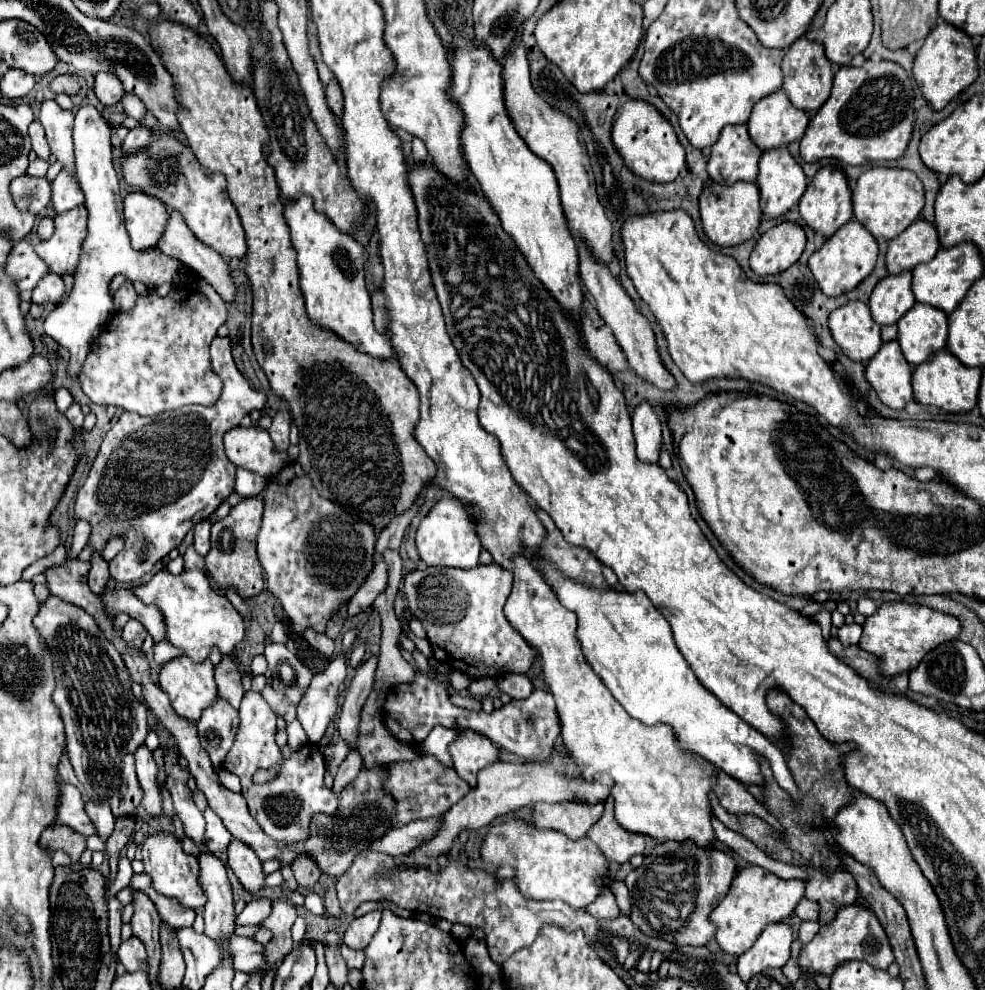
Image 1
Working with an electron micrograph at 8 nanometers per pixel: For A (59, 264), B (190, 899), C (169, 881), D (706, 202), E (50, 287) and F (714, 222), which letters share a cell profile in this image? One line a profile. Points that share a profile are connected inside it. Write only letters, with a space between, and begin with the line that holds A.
A
B C
D F
E

